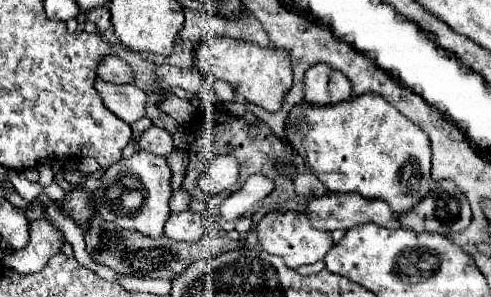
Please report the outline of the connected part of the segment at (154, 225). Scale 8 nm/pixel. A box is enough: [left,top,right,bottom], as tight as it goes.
[91,150,171,238]

